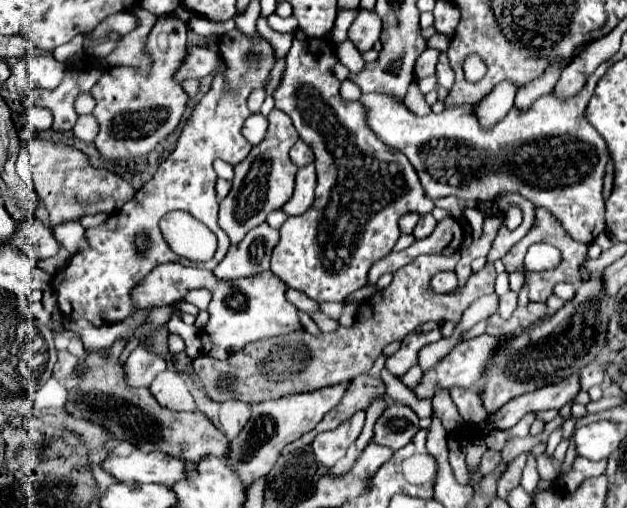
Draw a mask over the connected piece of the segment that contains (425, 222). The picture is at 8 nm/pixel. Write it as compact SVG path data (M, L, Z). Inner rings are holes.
M433 215L421 217L419 223L417 223L417 227L415 227L415 231L413 231L413 237L415 237L415 239L421 239L421 237L425 237L425 235L431 235L435 225L437 225L437 221L435 221Z

